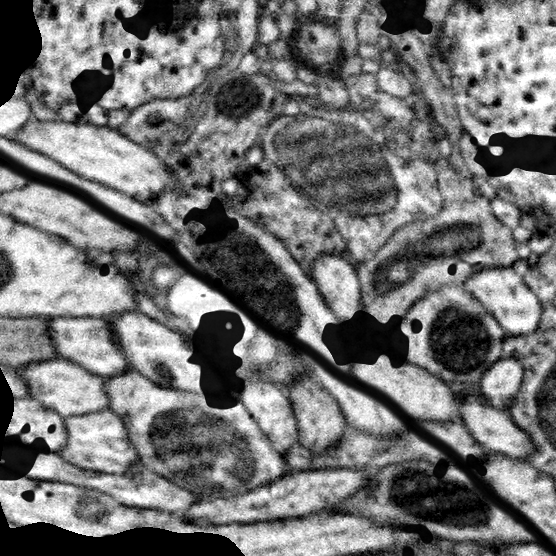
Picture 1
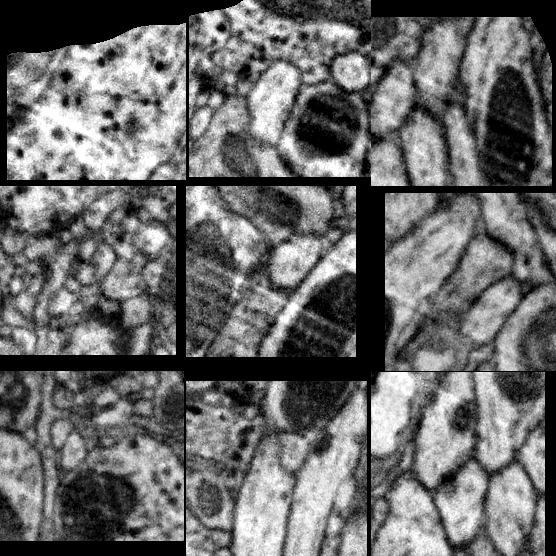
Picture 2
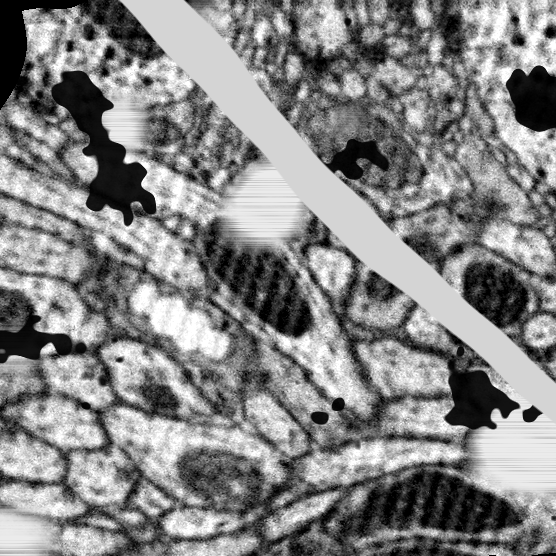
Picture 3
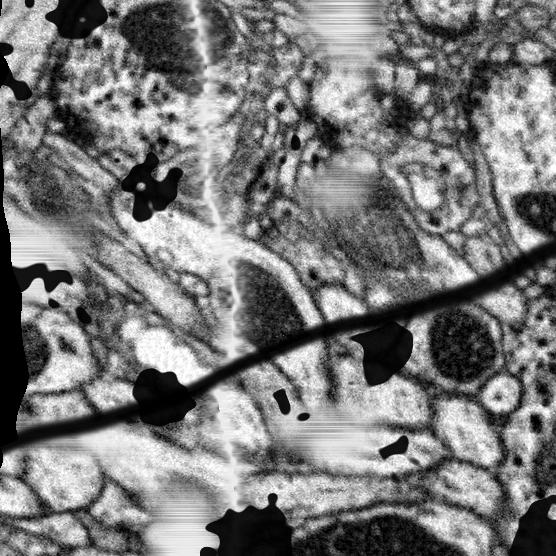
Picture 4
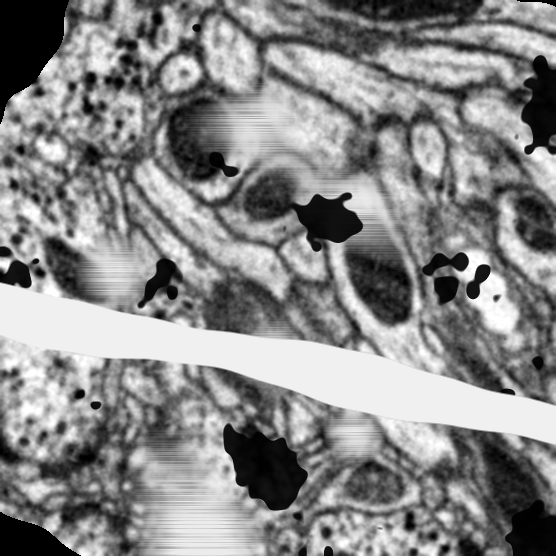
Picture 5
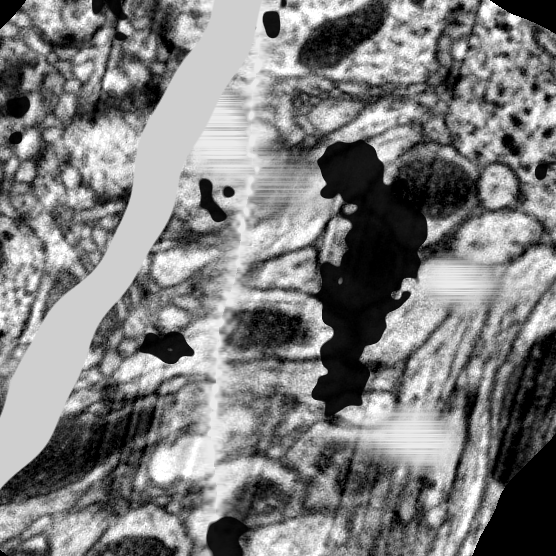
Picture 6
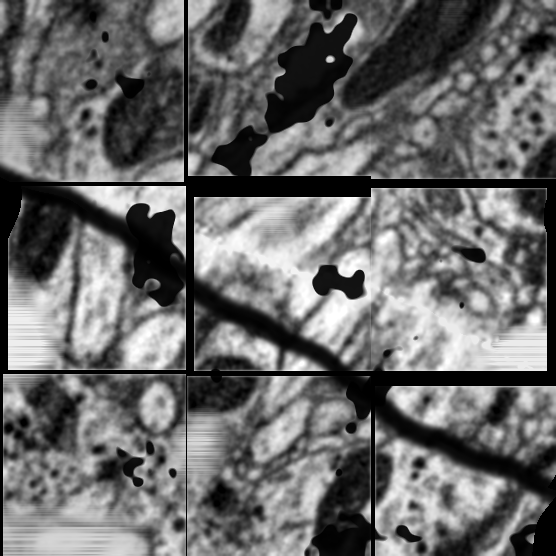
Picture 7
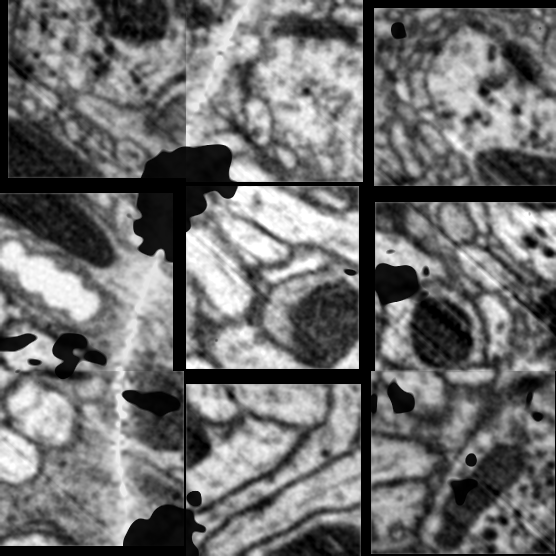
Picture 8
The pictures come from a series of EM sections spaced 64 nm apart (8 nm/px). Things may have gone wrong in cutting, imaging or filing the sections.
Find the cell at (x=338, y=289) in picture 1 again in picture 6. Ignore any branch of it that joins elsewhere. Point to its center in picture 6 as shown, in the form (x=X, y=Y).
(x=290, y=271)

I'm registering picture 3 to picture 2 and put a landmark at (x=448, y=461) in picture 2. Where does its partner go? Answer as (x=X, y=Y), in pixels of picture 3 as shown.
(x=130, y=377)

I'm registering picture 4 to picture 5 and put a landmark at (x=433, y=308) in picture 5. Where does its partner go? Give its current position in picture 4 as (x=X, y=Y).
(x=198, y=311)

